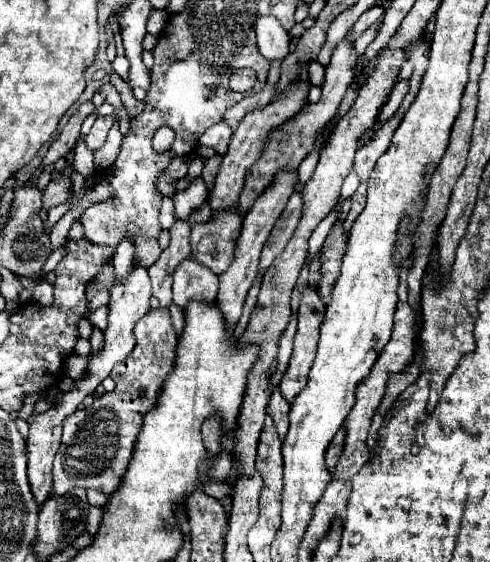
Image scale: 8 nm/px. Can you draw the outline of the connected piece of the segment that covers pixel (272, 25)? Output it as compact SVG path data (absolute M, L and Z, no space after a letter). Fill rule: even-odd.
M259 17L255 23L259 53L267 61L283 61L289 55L289 35L275 17Z

